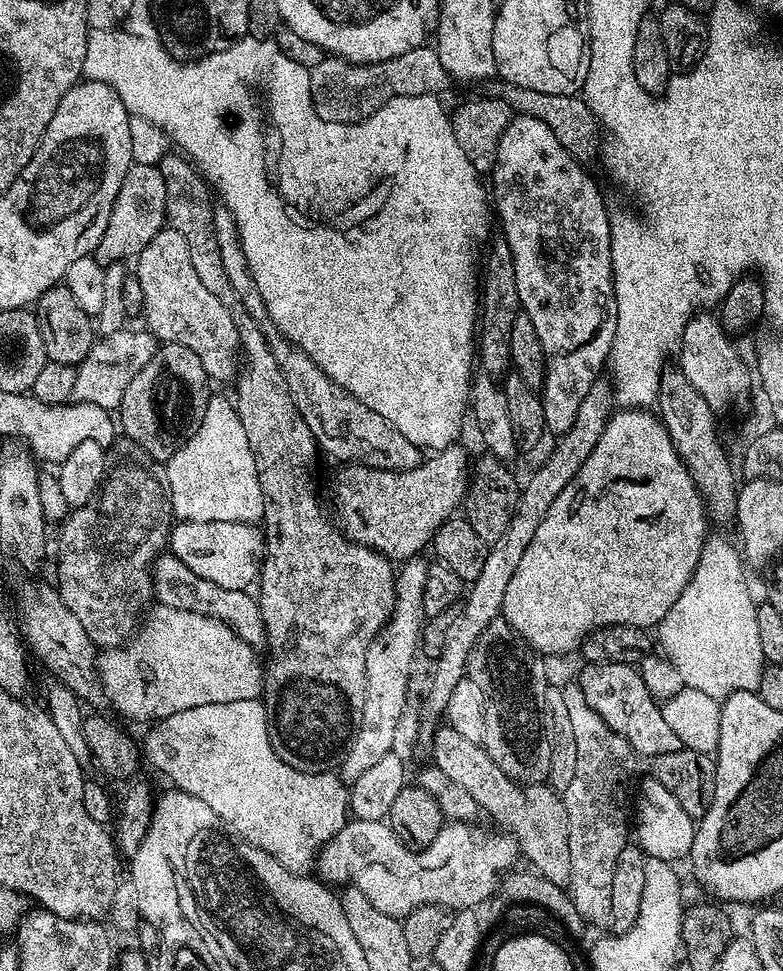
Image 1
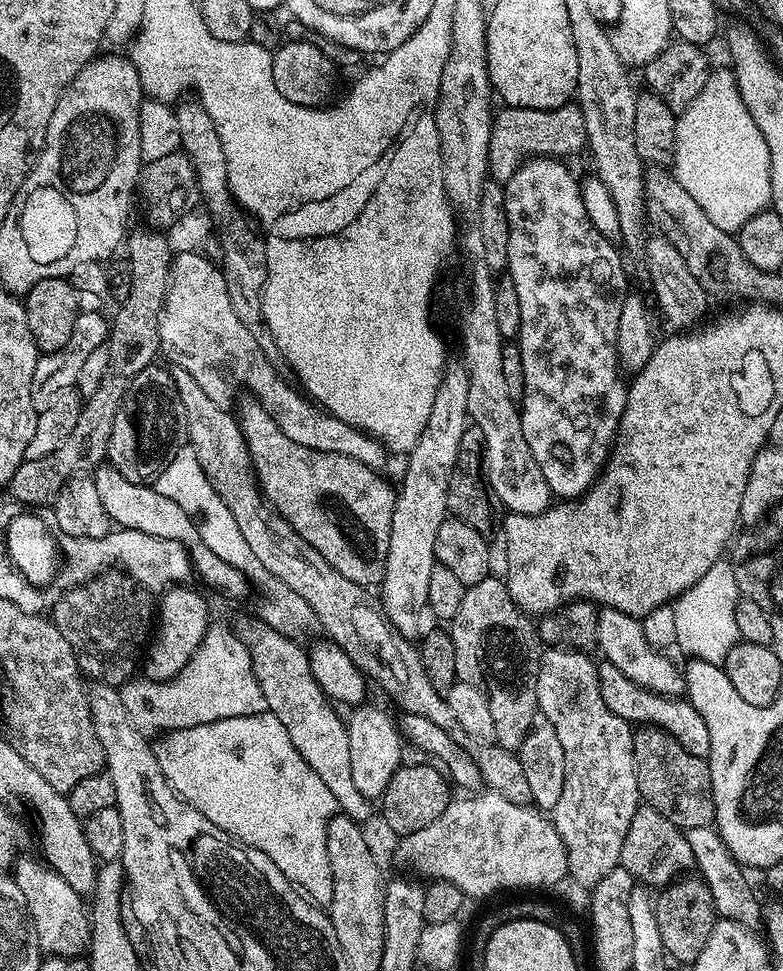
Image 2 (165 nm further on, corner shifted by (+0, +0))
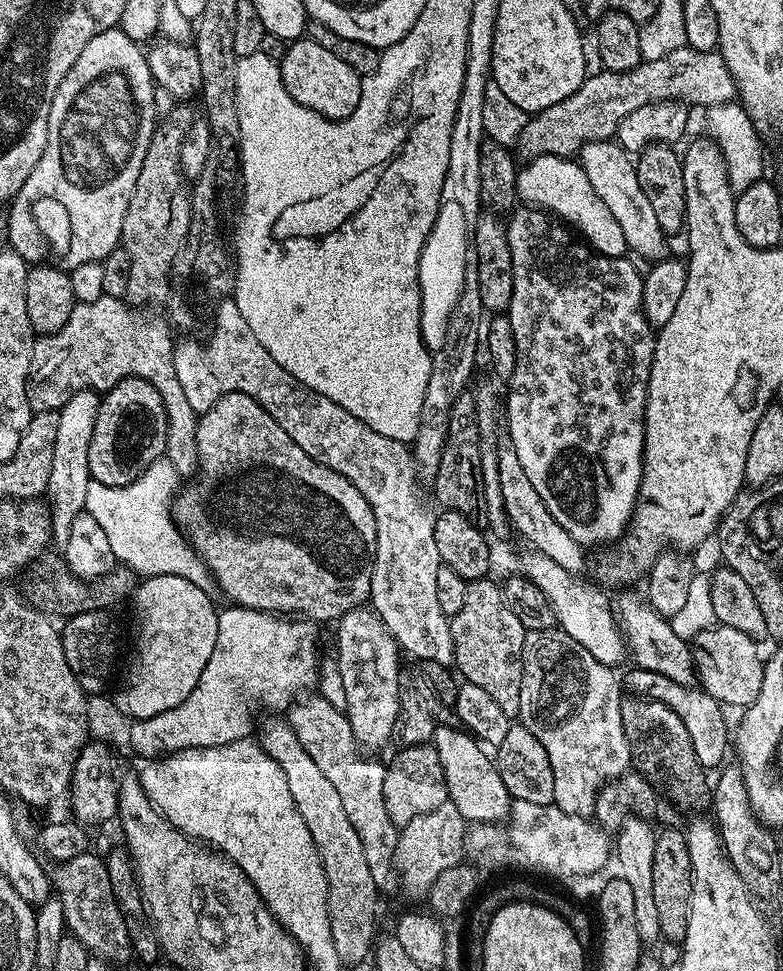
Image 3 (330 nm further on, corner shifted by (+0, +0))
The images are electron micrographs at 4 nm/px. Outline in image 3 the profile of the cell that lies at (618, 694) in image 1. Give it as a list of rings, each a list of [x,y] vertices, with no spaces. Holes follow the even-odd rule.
[[[635,666],[629,668],[629,672],[622,676],[623,687],[631,695],[645,696],[648,700],[657,700],[670,706],[670,710],[674,710],[674,714],[678,714],[678,718],[686,722],[686,730],[690,730],[690,742],[694,742],[694,754],[698,754],[698,762],[701,766],[705,770],[716,767],[719,769],[725,763],[724,755],[730,752],[730,724],[728,728],[728,720],[724,717],[725,705],[717,702],[699,686],[670,682],[666,674],[658,674],[654,670]]]

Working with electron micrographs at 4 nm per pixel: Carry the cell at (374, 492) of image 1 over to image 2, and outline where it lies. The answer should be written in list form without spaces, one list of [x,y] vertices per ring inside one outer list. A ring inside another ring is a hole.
[[[245,395],[240,404],[238,421],[240,433],[252,456],[252,471],[258,477],[261,493],[269,505],[283,516],[287,524],[292,526],[300,537],[334,570],[348,578],[350,582],[365,586],[379,585],[384,579],[384,567],[390,546],[392,533],[392,511],[396,505],[397,489],[392,488],[380,477],[377,469],[366,466],[354,458],[346,458],[342,454],[330,454],[322,450],[310,450],[310,446],[298,446],[291,438],[286,438],[282,430],[278,430],[278,422],[269,414],[255,396]]]

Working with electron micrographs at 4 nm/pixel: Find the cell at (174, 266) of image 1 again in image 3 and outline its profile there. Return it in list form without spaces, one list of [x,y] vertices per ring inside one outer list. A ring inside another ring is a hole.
[[[235,299],[219,301],[214,311],[216,329],[205,344],[184,340],[175,345],[174,370],[178,370],[178,382],[182,382],[190,406],[203,414],[212,409],[218,398],[231,392],[253,396],[310,458],[354,482],[366,502],[370,502],[376,519],[371,607],[407,655],[409,652],[417,656],[420,662],[451,665],[452,625],[442,606],[438,606],[438,570],[442,565],[434,542],[437,513],[432,512],[433,505],[430,500],[428,505],[420,489],[422,476],[413,449],[394,438],[386,438],[386,434],[378,434],[378,430],[370,430],[350,410],[342,410],[338,402],[312,392],[282,370],[270,358],[266,346],[258,342],[246,318],[242,318]]]

